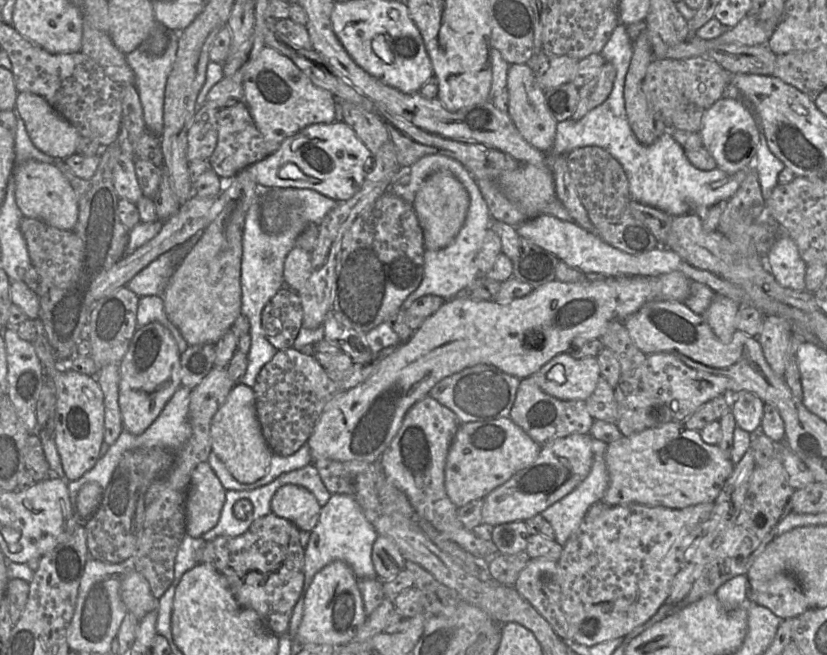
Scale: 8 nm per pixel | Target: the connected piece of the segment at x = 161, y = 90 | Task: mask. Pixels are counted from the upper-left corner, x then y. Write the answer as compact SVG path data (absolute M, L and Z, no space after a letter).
M169 33L169 43L161 56L151 56L137 48L126 55L135 75L134 86L143 108L147 131L160 138L163 132L165 87L178 48L178 33Z

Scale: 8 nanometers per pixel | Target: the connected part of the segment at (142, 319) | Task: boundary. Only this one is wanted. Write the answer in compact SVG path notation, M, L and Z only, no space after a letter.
M145 296L139 298L137 326L142 327L154 322L161 324L170 332L180 354L186 351L189 345L176 326L167 318L162 296Z

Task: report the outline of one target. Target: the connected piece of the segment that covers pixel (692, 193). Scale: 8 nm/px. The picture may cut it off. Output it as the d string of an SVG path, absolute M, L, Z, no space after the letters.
M619 23L615 27L610 39L603 47L601 54L606 62L611 63L616 70L612 91L609 97L601 105L592 109L580 120L575 121L568 119L557 123L556 139L552 147L552 153L557 156L562 156L563 154L566 156L575 149L587 146L597 146L606 150L619 162L626 174L629 183L630 200L657 208L671 216L691 213L699 213L699 215L701 215L705 210L714 205L727 202L738 190L750 168L740 170L734 174L728 174L718 167L710 171L700 170L691 164L683 147L674 139L671 132L667 130L651 145L643 145L639 143L629 126L625 111L624 83L633 55L633 42L629 38L624 24Z

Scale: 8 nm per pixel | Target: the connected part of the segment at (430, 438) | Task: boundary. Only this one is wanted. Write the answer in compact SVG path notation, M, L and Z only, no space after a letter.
M430 395L416 402L406 413L402 425L394 436L378 463L386 478L408 498L417 519L427 520L449 540L457 543L462 549L481 561L488 561L498 554L492 540L485 540L472 530L468 530L457 517L458 508L449 499L445 489L445 466L449 448L461 425L458 416L443 406Z

